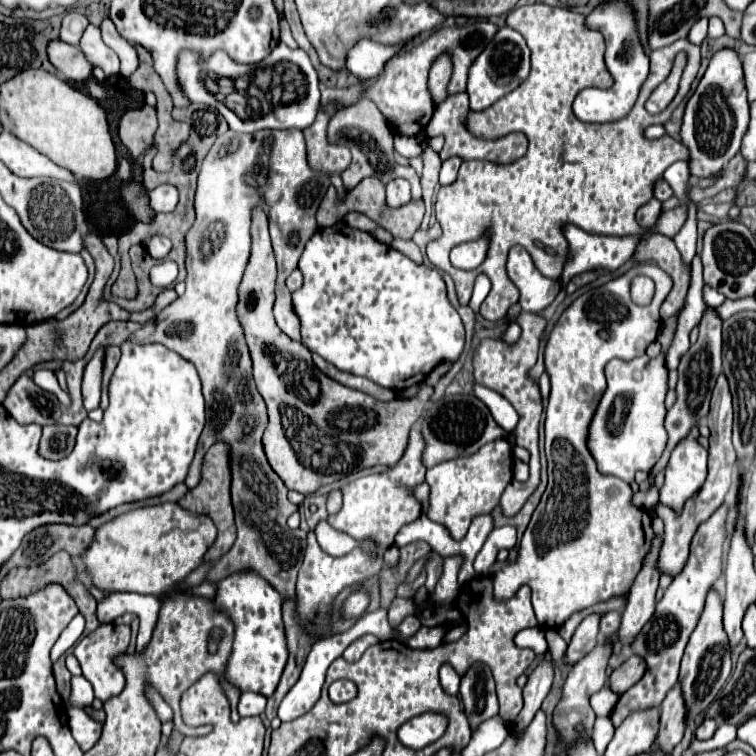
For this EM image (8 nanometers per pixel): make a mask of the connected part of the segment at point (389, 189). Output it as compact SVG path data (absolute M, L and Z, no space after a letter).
M392 180L386 185L386 201L390 207L402 207L411 200L411 187L407 180Z

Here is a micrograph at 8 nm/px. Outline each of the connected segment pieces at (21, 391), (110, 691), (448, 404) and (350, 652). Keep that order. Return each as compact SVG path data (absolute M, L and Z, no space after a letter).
M22 375L22 379L14 383L10 395L4 399L4 407L22 425L54 425L62 415L58 397L36 387L28 375Z
M114 623L101 624L94 632L82 639L76 645L76 659L82 665L84 677L92 683L94 693L98 699L108 701L110 697L118 695L124 689L124 677L120 677L118 667L112 665L114 655L124 653L131 639L131 628L128 625L116 625Z
M476 395L442 397L440 401L428 403L422 421L422 435L426 439L426 455L424 455L426 467L434 467L438 463L456 457L468 457L476 453L482 445L508 437L508 433L494 421L490 409Z
M364 635L360 639L352 642L343 652L342 657L350 662L354 663L358 661L363 655L364 651L371 645L379 643L379 640L374 635Z

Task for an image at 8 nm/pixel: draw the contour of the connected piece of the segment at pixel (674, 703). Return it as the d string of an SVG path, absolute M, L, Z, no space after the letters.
M676 685L670 695L666 695L662 707L660 707L660 729L654 739L650 755L654 755L656 749L660 749L664 755L672 753L674 745L680 743L682 733L684 733L684 723L682 723L684 707L682 707L682 693L680 685Z

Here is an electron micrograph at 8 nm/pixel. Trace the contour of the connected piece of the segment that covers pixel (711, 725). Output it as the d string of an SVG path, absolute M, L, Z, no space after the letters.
M706 719L706 721L696 729L696 739L698 739L698 741L706 741L706 739L710 739L710 737L714 735L714 731L716 731L716 723L714 723L712 719Z

